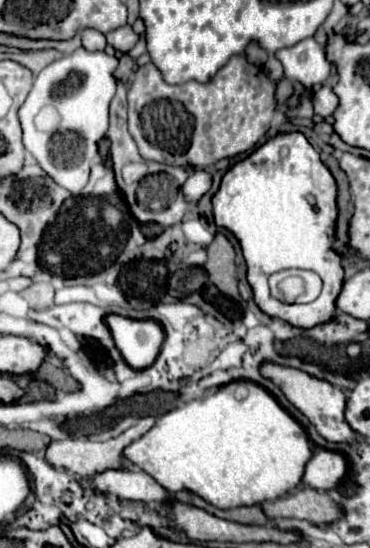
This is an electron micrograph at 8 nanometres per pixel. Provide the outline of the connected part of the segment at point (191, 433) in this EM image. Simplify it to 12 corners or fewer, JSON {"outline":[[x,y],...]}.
{"outline":[[251,381],[125,449],[219,509],[299,487],[305,429]]}

